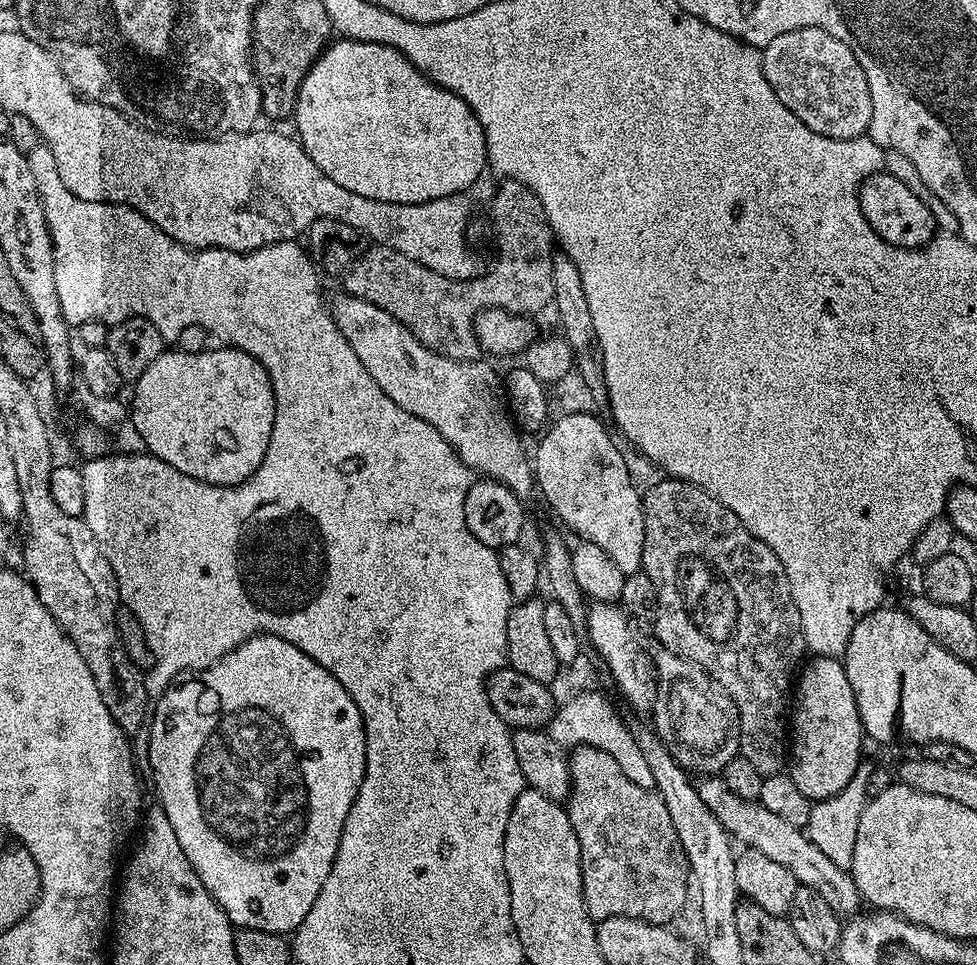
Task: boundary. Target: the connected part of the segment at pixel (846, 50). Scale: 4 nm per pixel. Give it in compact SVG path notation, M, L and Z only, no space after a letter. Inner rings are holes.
M821 28L790 30L764 47L761 64L775 96L808 129L840 141L867 135L873 98L865 71L846 42L838 42Z

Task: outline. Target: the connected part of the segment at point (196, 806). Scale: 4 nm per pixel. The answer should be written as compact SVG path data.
M252 636L211 668L202 668L184 679L169 684L150 712L150 727L147 729L148 764L152 767L152 780L160 795L159 807L164 809L166 818L170 818L170 826L174 826L174 834L178 834L178 842L192 868L199 874L200 881L228 915L232 925L281 934L295 933L306 914L310 914L332 864L336 861L346 818L364 782L364 771L368 766L368 737L364 734L362 714L354 698L344 689L342 682L330 674L330 670L326 670L317 660L281 636Z

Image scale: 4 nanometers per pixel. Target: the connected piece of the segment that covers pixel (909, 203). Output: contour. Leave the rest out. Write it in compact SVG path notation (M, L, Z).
M886 171L868 176L860 185L860 209L868 224L888 244L896 248L920 248L937 235L936 220L911 184L900 182Z

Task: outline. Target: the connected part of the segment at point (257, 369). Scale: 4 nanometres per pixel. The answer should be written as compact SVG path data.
M216 346L209 352L171 352L165 350L158 359L146 367L146 372L135 382L136 393L132 396L132 414L130 421L138 428L142 438L145 439L147 451L153 456L157 456L162 462L174 466L174 470L182 470L195 480L201 480L207 484L241 484L244 480L249 480L260 468L262 458L266 454L266 446L270 446L270 433L274 430L274 418L276 417L276 395L268 380L268 371L262 367L250 354L246 354L241 348L231 346Z

